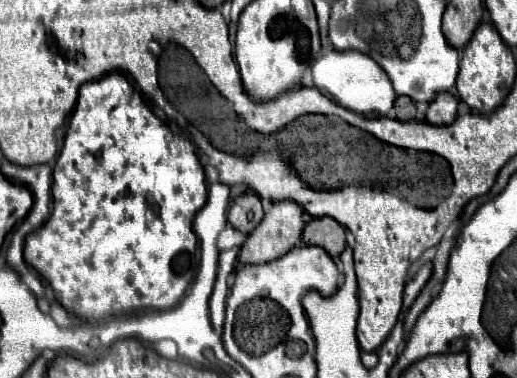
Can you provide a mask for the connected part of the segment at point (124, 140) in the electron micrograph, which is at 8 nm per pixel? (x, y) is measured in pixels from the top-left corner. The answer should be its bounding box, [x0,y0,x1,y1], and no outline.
[24,71,208,319]

